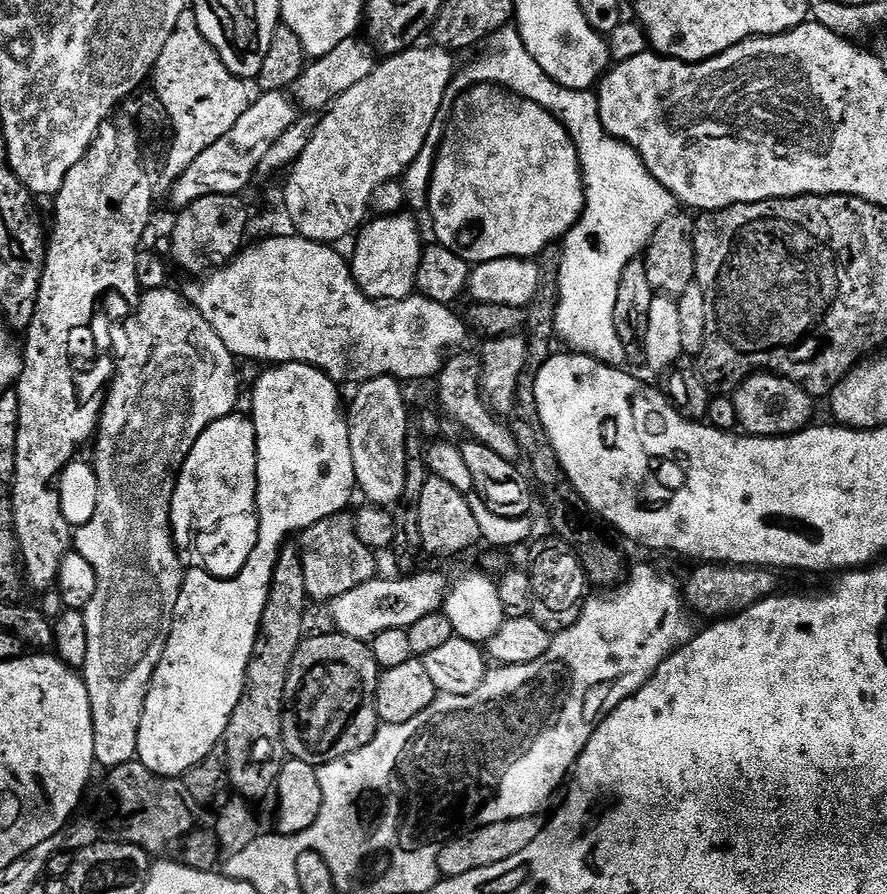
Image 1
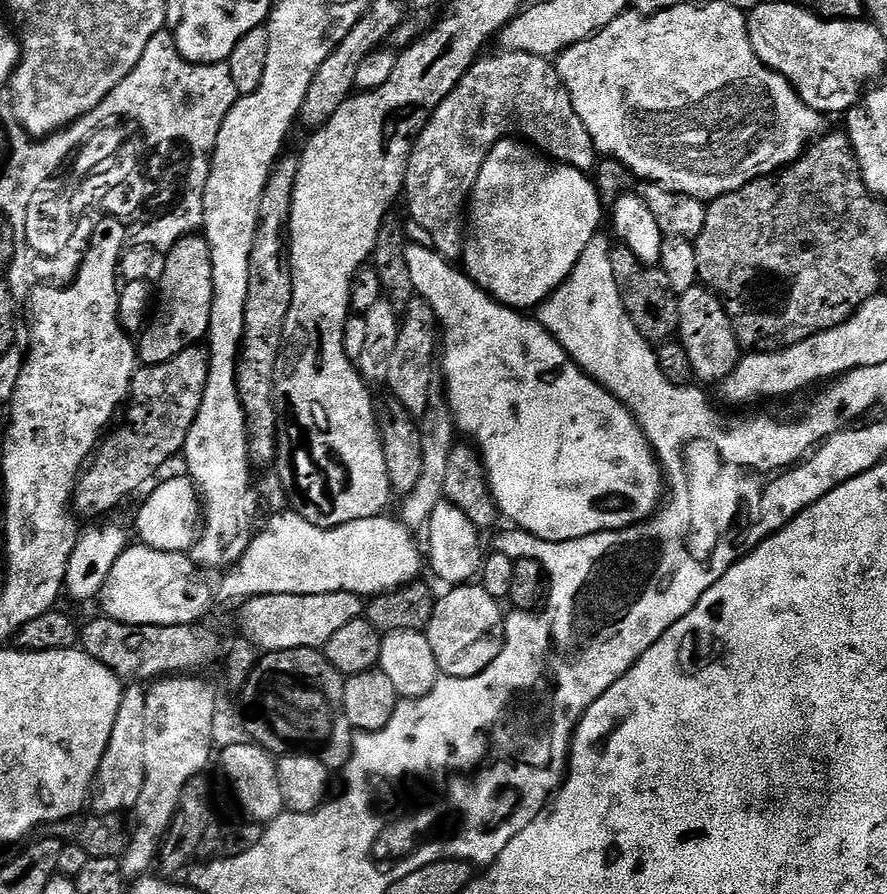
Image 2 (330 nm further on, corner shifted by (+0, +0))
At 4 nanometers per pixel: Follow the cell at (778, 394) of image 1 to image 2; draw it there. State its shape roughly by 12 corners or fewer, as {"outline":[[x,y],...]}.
{"outline":[[718,293],[678,296],[678,342],[696,380],[719,386],[742,345]]}

